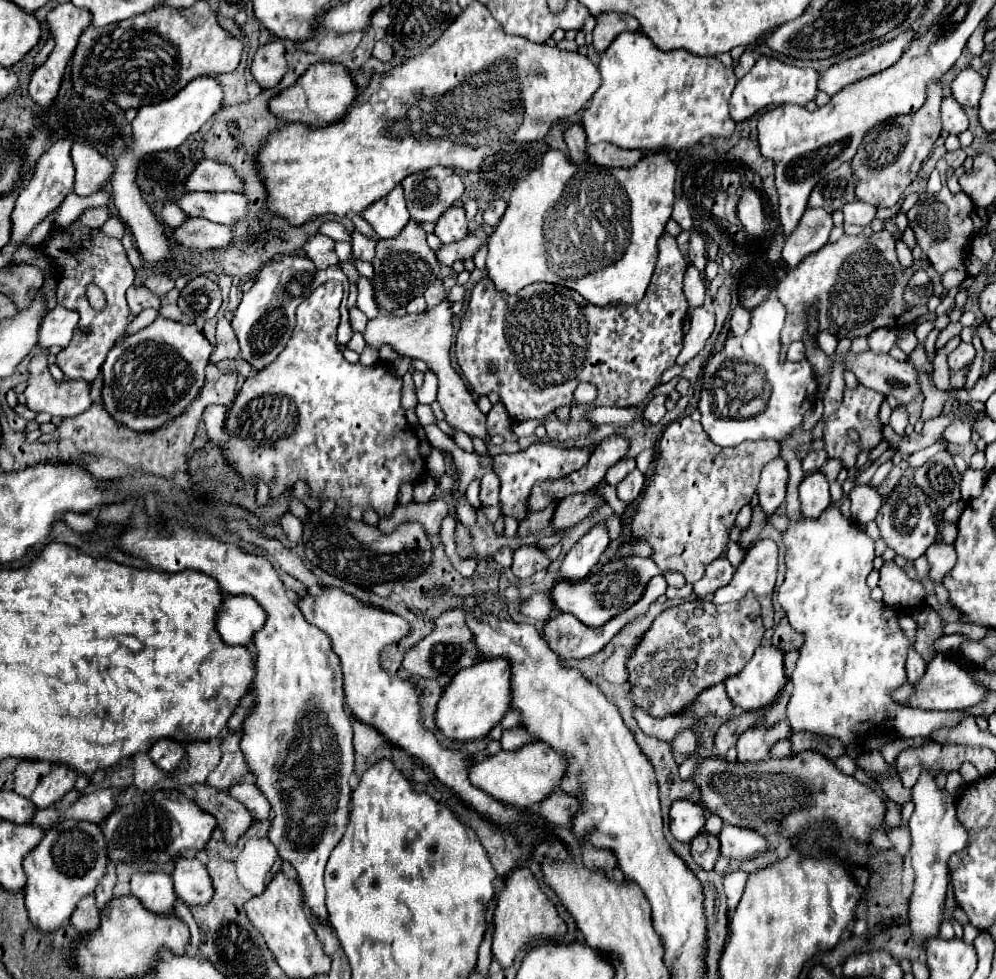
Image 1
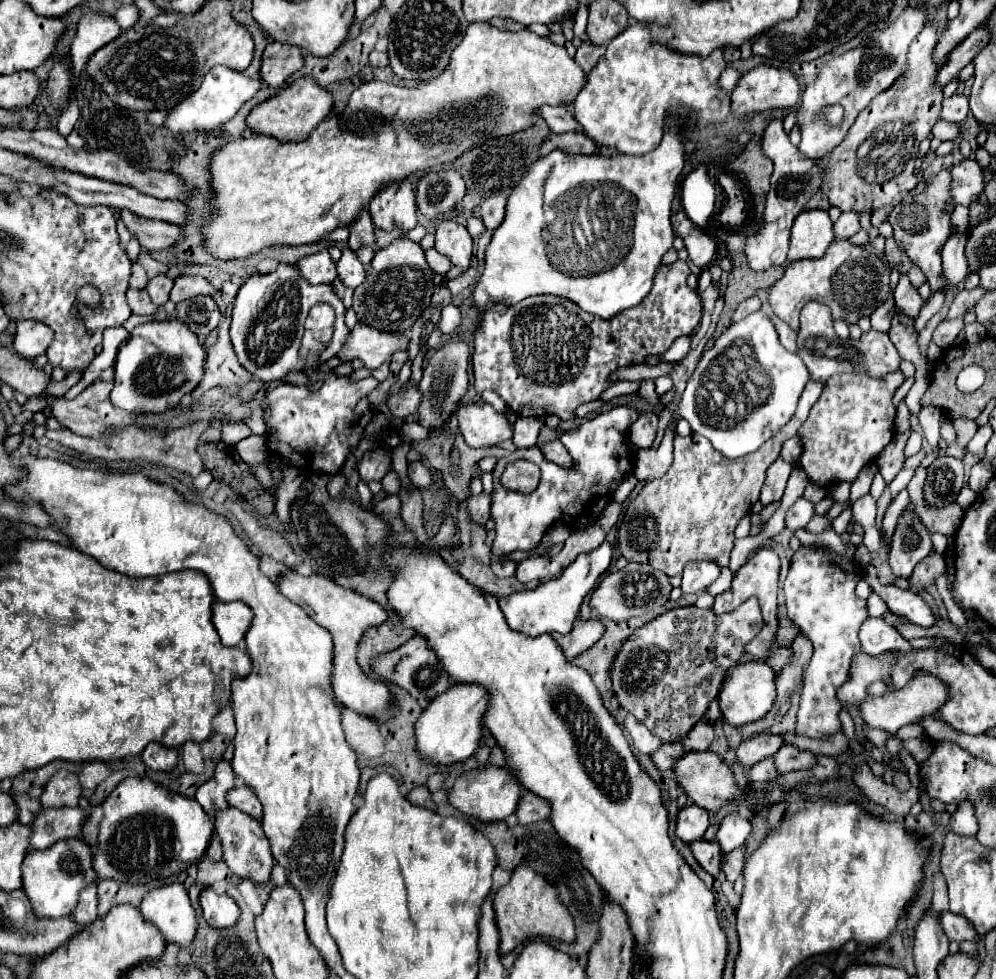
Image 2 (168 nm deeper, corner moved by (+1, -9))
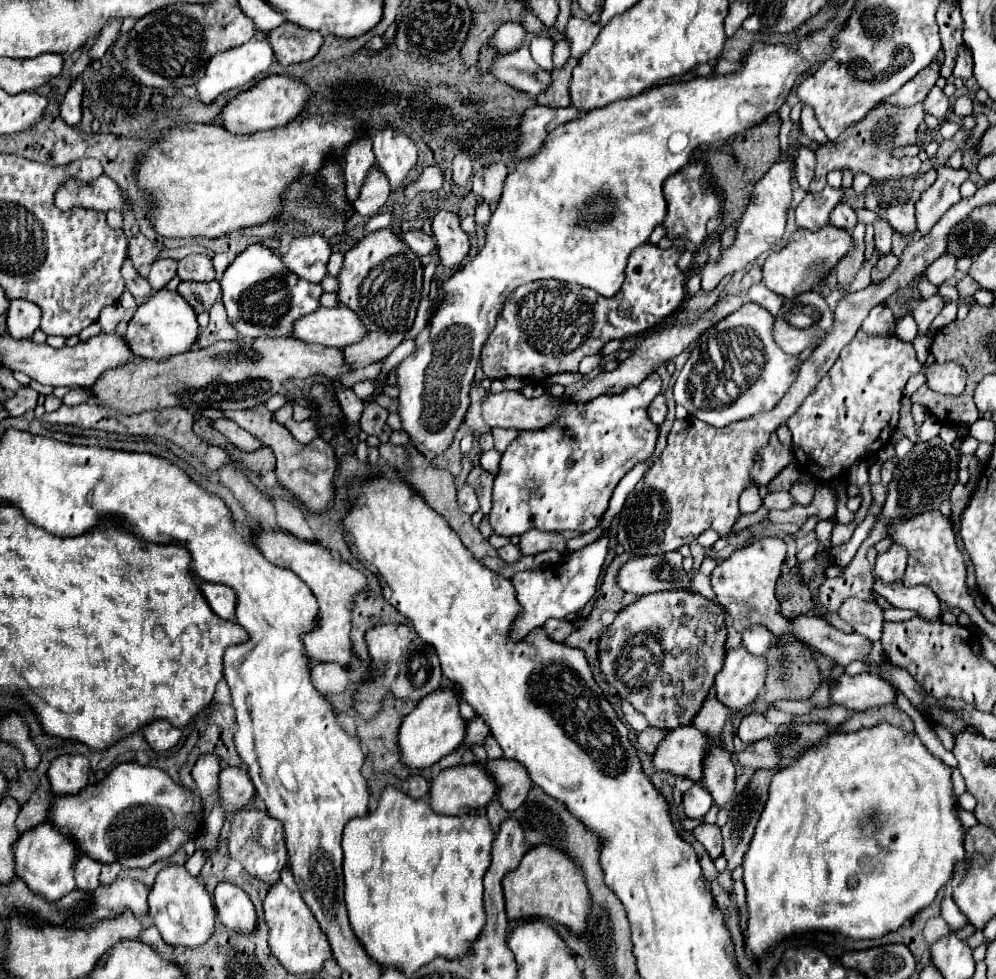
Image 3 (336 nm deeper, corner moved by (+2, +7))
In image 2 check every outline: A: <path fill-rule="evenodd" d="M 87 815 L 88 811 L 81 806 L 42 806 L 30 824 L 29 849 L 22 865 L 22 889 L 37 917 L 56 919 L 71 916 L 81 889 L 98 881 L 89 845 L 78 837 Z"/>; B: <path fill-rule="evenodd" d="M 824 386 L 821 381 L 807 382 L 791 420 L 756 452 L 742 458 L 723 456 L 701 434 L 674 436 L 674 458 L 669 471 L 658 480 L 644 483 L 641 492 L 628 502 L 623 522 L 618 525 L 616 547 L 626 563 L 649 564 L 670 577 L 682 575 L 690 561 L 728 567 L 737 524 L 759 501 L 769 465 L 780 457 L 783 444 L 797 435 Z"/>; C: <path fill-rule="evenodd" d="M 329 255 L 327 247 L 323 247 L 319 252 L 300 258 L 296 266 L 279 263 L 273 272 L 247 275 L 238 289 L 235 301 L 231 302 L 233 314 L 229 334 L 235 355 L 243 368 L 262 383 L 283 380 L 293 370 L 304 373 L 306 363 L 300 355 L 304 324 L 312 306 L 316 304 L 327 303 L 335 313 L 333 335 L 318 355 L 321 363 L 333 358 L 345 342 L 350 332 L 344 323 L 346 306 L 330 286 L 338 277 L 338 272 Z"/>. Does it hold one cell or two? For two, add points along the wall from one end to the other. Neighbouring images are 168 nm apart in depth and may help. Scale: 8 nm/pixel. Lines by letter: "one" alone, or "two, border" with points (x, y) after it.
A: two, border (77, 837), (60, 838), (47, 847), (30, 849), (28, 851)
B: one
C: two, border (296, 266), (297, 270), (310, 283), (330, 284)

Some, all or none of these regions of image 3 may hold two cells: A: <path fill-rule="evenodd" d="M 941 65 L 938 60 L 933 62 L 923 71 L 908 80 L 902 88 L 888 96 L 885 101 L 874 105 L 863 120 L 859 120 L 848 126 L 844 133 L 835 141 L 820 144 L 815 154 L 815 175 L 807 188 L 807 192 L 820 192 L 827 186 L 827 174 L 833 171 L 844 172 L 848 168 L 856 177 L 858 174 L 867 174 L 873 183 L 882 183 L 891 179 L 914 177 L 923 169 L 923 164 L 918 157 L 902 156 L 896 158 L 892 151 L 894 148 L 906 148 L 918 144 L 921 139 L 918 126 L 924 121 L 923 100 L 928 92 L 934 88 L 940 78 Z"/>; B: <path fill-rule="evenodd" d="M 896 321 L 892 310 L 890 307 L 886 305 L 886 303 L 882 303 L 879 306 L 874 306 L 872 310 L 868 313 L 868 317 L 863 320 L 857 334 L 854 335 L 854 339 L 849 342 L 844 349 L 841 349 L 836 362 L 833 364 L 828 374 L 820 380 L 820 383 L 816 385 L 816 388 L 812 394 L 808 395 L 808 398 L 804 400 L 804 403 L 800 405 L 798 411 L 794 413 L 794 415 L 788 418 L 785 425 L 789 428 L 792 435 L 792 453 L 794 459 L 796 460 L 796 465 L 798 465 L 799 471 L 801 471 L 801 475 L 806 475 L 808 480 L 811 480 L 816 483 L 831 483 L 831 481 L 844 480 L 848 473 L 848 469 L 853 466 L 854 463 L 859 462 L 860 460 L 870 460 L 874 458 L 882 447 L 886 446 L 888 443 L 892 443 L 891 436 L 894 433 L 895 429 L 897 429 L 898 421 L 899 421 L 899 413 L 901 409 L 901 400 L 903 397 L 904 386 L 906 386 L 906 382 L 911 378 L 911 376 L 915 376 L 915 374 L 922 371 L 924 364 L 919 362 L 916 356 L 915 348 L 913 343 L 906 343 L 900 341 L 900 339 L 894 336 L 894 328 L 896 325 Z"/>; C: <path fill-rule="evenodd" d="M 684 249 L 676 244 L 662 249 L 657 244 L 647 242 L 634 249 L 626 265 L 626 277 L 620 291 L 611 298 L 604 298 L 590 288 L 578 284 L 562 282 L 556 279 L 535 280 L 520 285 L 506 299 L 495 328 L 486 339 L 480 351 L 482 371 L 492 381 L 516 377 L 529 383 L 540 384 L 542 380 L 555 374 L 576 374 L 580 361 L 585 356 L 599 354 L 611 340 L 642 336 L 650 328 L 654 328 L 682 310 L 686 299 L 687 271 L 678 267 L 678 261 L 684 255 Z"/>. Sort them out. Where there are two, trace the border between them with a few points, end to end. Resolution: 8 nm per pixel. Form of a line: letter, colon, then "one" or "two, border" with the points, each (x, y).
A: two, border (884, 102), (892, 102), (898, 106), (922, 103)
B: two, border (858, 331), (864, 331), (869, 335), (893, 335)
C: one

